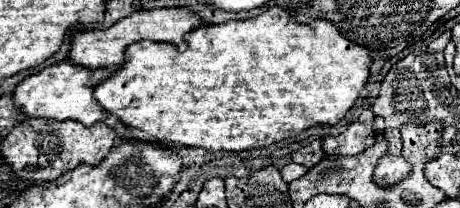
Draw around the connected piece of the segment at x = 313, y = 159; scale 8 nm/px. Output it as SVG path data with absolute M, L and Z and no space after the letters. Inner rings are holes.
M313 141L311 145L307 145L307 147L299 149L297 153L293 153L293 161L299 163L299 165L305 165L307 169L315 167L323 157L325 157L325 153L323 153L321 141Z

